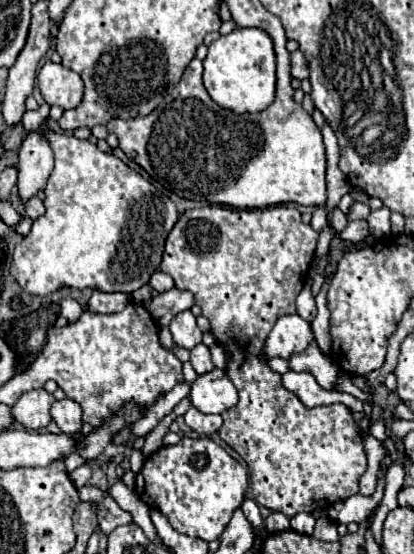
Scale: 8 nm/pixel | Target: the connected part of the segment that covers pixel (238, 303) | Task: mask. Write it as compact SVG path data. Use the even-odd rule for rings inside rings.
M295 204L275 205L266 209L230 209L206 205L180 215L166 239L160 263L160 271L168 273L178 289L192 291L196 303L202 307L202 315L212 323L212 335L230 355L224 371L236 385L240 399L236 407L222 413L224 425L220 427L218 435L248 463L256 503L272 511L280 511L286 517L294 517L300 511L322 511L332 507L336 501L356 495L358 481L368 467L364 437L360 435L350 409L342 403L306 407L294 393L284 389L280 375L266 367L266 357L262 353L266 333L270 333L274 321L282 315L296 313L294 301L306 283L316 241L318 233L300 221Z

